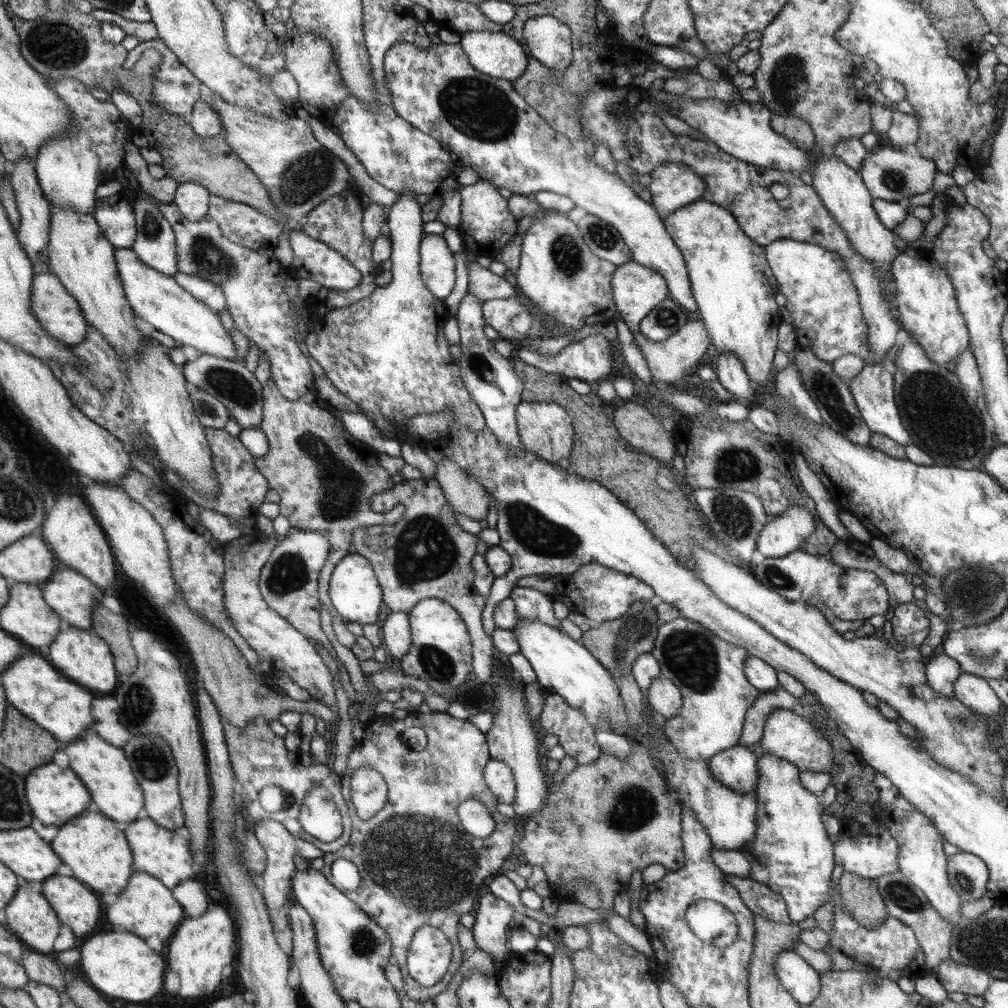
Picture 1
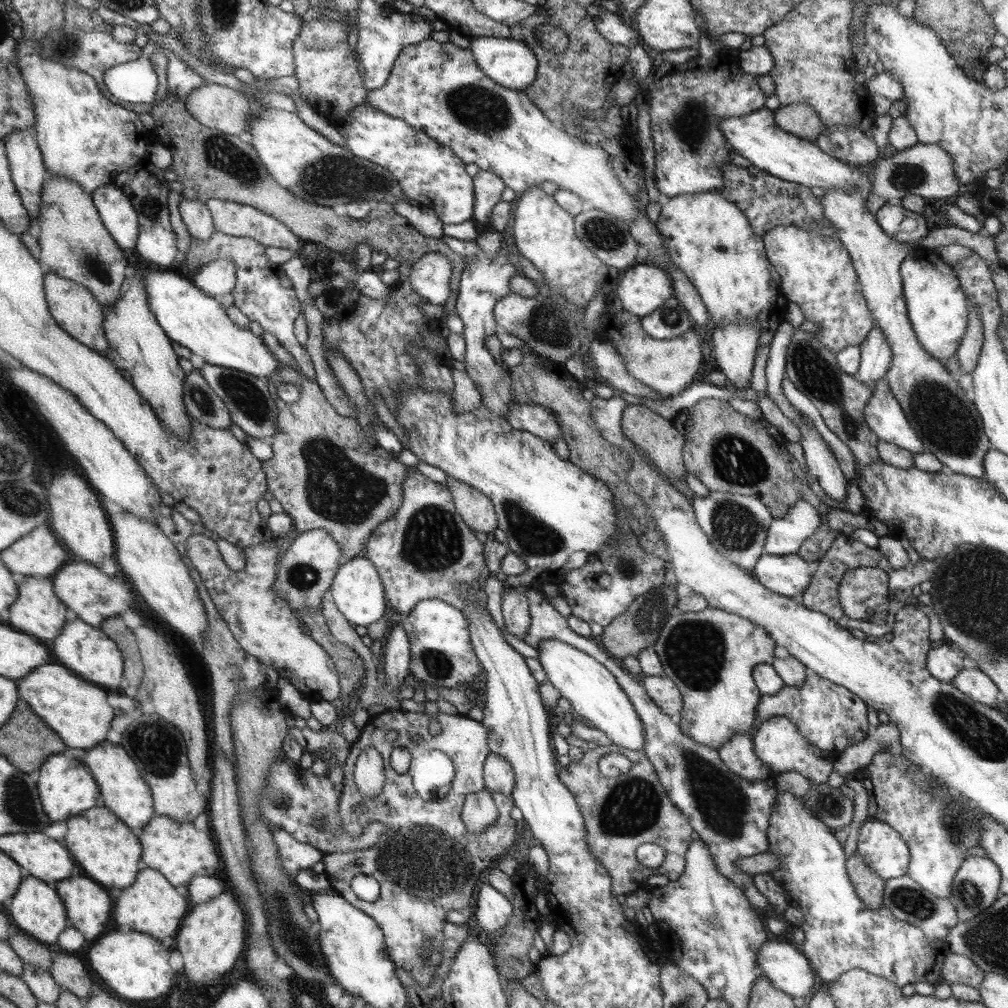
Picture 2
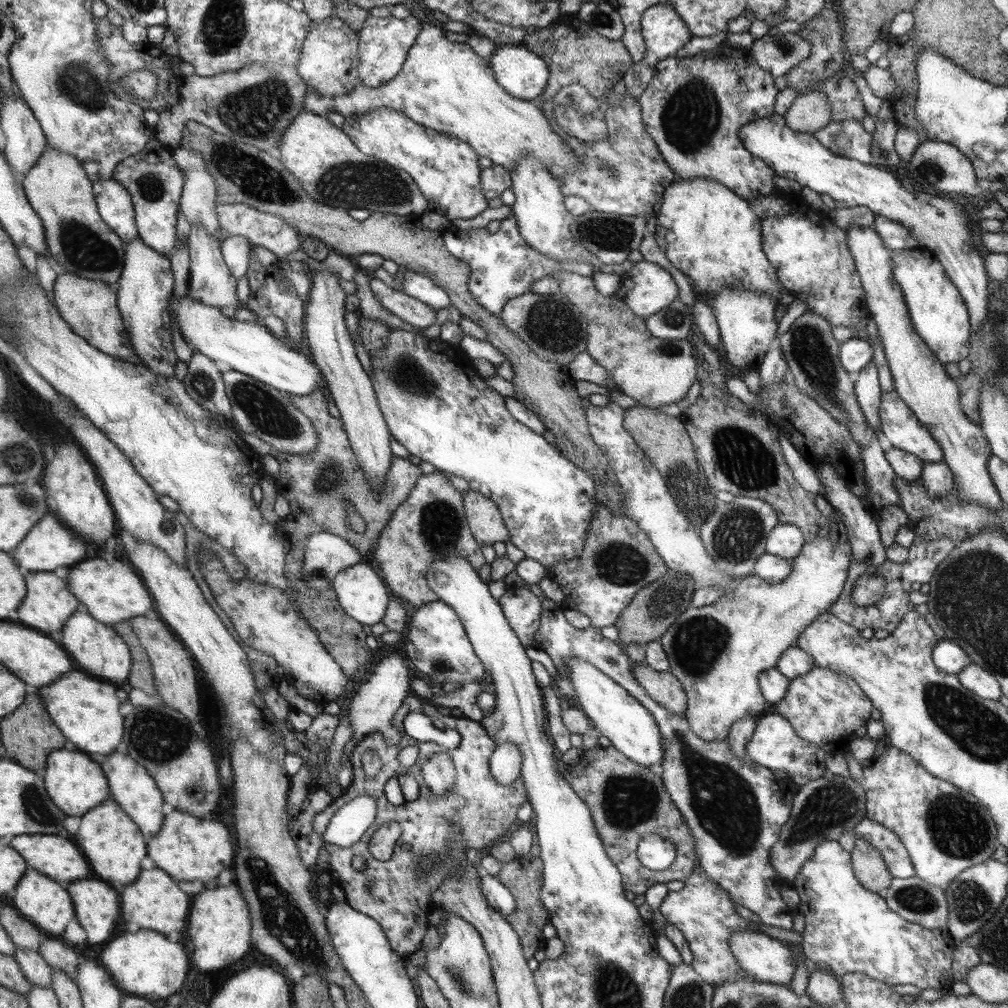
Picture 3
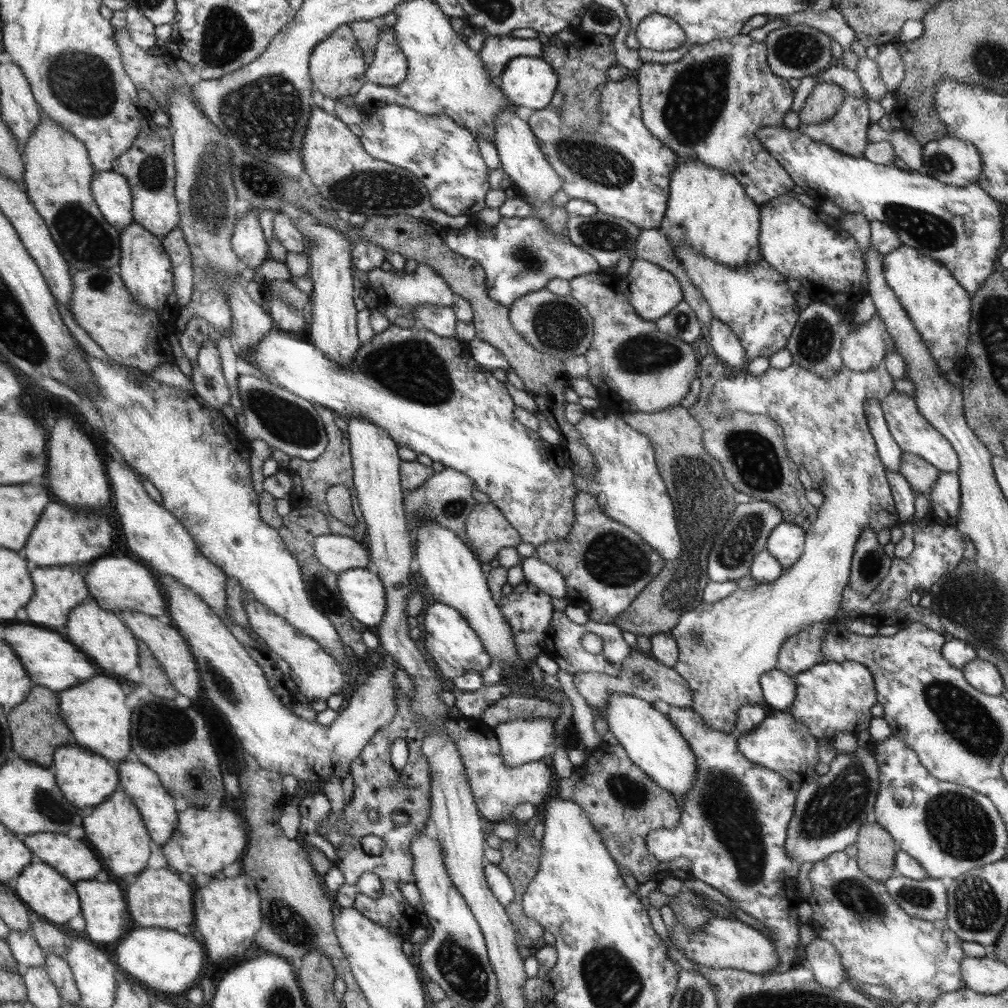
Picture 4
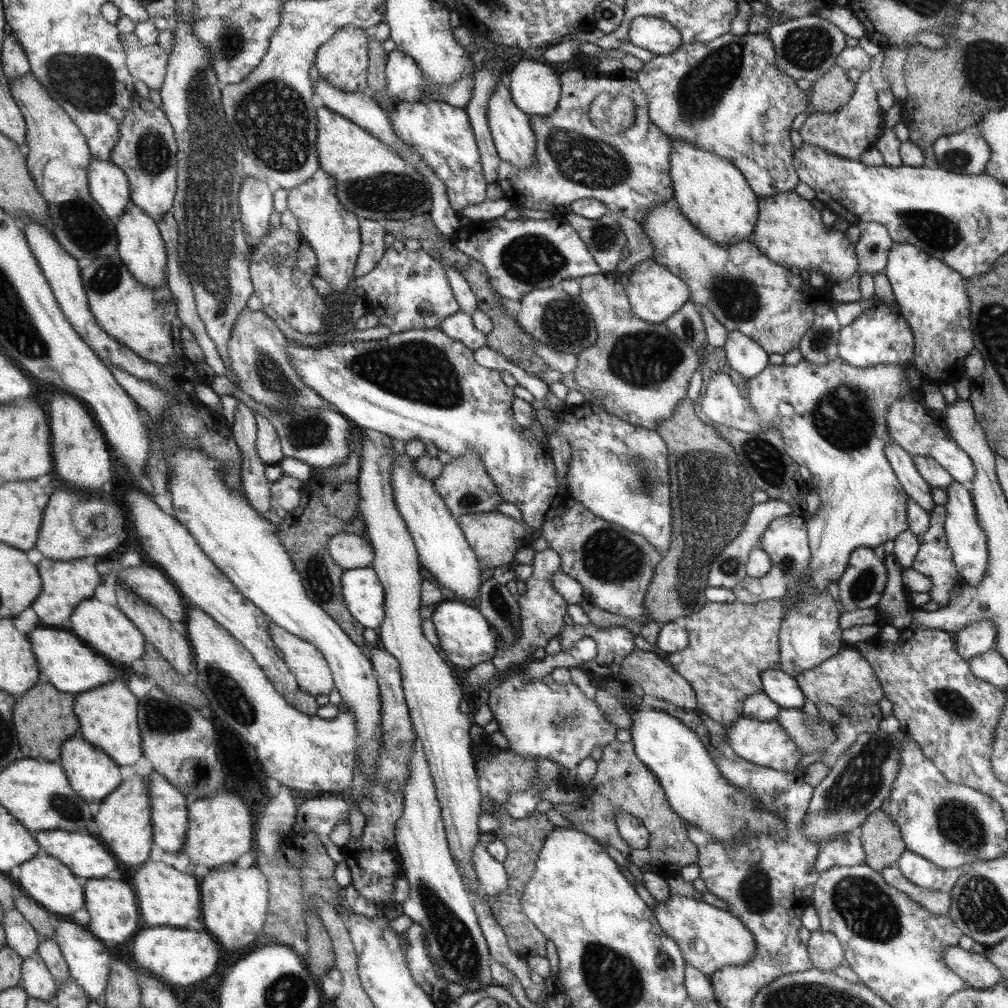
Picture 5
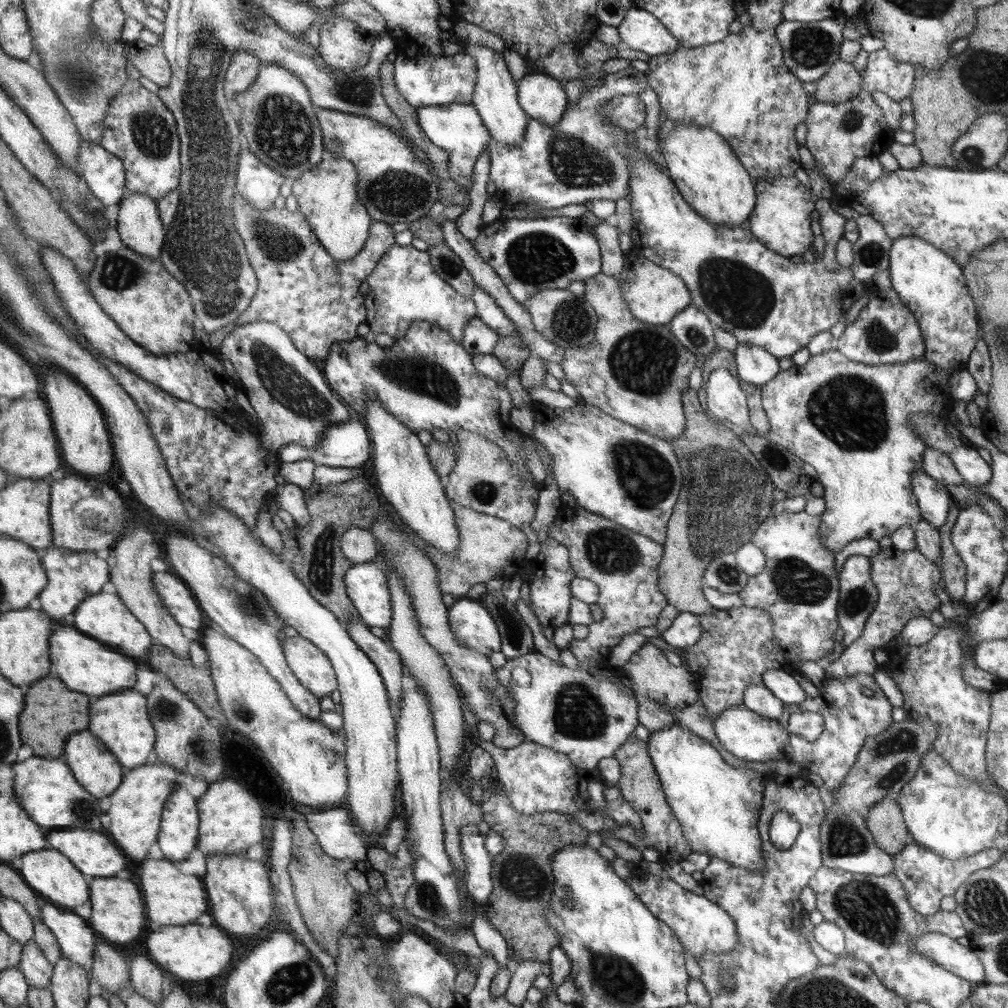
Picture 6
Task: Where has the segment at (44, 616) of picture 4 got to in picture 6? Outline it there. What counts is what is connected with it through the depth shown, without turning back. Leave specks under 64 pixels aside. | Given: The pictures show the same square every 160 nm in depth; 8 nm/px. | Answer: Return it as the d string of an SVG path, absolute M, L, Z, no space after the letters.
M52 545L46 547L42 556L47 570L48 584L38 597L42 611L49 613L52 618L62 618L66 614L73 614L84 599L100 593L102 586L111 579L108 578L106 560L100 560L96 552L77 552Z

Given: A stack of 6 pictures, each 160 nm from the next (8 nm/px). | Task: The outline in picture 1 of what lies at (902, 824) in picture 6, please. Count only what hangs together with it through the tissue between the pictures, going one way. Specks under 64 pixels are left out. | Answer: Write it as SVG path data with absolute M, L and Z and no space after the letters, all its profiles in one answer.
M843 872L837 888L846 909L864 928L878 928L890 915L876 879Z

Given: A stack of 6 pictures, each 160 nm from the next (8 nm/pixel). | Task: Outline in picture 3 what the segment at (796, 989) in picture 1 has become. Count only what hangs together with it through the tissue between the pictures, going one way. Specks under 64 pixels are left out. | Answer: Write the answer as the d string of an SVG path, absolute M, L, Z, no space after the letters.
M754 930L733 932L731 951L740 968L756 981L790 986L796 973L793 950L786 943Z

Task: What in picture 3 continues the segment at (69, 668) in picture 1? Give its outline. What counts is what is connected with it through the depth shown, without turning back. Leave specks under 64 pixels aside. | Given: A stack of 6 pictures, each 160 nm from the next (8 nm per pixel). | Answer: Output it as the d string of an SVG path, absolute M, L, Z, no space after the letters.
M81 608L67 620L67 625L62 632L62 644L79 670L86 670L92 677L117 685L119 688L127 684L131 676L133 656L130 645L116 633L115 626L102 624L90 612Z

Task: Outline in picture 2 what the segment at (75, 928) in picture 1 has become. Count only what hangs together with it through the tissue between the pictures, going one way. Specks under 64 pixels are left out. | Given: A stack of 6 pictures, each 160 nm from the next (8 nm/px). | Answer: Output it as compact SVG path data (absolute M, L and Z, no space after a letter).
M84 875L56 882L55 889L66 905L70 926L83 932L87 941L98 938L110 918L108 892Z

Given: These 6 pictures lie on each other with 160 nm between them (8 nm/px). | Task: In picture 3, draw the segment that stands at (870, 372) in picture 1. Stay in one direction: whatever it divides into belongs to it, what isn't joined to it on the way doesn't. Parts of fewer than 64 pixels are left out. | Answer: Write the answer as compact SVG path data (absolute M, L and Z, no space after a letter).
M896 391L884 392L882 397L879 406L879 430L888 438L890 444L914 453L925 462L942 462L943 450L940 445Z

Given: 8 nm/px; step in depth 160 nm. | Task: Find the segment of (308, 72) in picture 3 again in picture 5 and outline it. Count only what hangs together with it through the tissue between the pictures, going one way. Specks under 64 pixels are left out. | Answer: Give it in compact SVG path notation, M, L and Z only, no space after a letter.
M355 27L340 29L338 34L318 51L315 61L320 77L324 77L340 91L365 93L370 64L370 40L369 30Z

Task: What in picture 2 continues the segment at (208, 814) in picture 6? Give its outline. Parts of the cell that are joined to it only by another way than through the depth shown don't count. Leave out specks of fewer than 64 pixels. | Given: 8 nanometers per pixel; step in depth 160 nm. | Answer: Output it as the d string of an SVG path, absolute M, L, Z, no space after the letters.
M154 816L140 833L143 841L143 859L148 868L162 872L172 884L186 884L193 876L211 876L220 870L218 843L211 829L200 831L193 822L179 822L170 816Z

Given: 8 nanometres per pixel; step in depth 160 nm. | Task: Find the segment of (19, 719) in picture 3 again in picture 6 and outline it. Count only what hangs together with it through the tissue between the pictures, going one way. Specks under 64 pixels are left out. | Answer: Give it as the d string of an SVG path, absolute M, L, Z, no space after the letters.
M51 675L29 685L25 697L25 710L20 715L23 744L31 746L33 753L38 757L64 758L64 740L74 735L70 730L86 730L89 727L92 698L69 689L63 680Z

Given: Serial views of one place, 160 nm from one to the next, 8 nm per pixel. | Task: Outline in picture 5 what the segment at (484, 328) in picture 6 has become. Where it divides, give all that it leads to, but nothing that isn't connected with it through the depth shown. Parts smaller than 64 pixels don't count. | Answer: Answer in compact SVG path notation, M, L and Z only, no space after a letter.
M462 311L455 312L454 315L450 315L443 320L440 328L448 336L463 341L473 351L488 344L486 333L475 327L473 317L468 313L463 313Z

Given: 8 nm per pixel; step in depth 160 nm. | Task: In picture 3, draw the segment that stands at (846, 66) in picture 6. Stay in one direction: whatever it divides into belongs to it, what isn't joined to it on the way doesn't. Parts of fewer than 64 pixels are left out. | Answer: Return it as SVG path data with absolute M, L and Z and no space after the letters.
M815 91L798 95L783 117L796 132L812 135L833 121L830 100Z

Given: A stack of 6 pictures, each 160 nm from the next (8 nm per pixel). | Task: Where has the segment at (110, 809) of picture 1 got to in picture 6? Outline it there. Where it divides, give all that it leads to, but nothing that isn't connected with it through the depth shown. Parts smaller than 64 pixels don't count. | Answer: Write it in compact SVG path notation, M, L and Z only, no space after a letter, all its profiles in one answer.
M178 786L170 794L160 827L160 848L166 860L186 860L190 850L199 842L198 811L196 798L186 787Z

